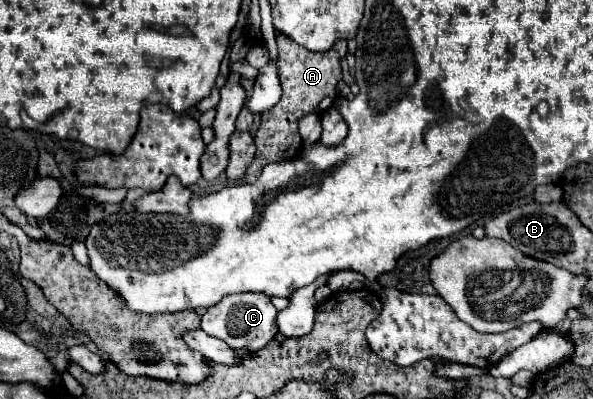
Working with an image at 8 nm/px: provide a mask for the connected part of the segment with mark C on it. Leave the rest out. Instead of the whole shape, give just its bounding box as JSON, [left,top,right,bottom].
[201,293,277,353]

